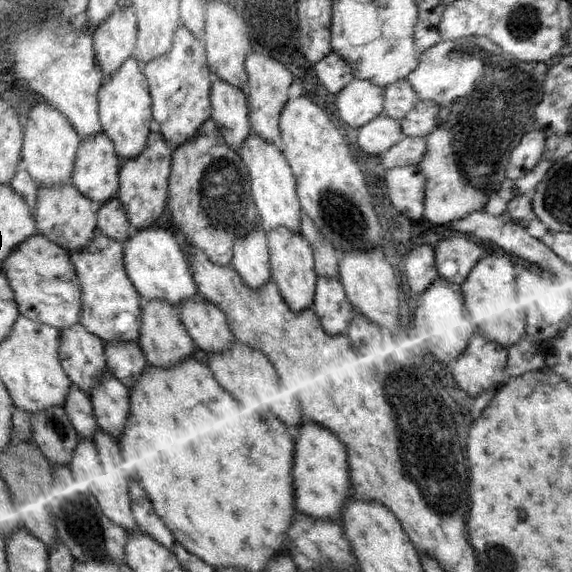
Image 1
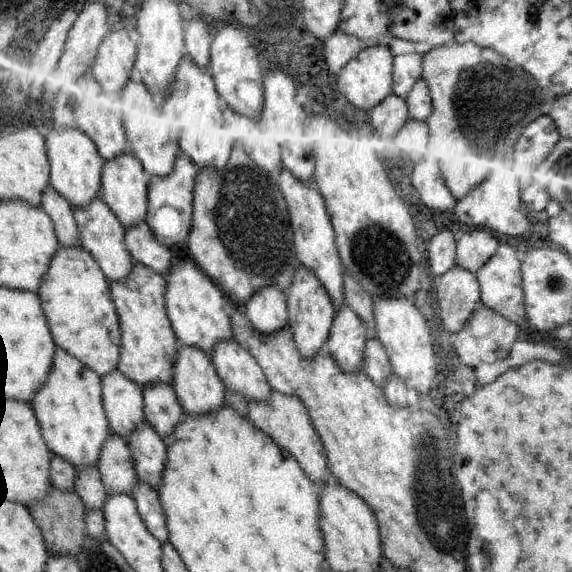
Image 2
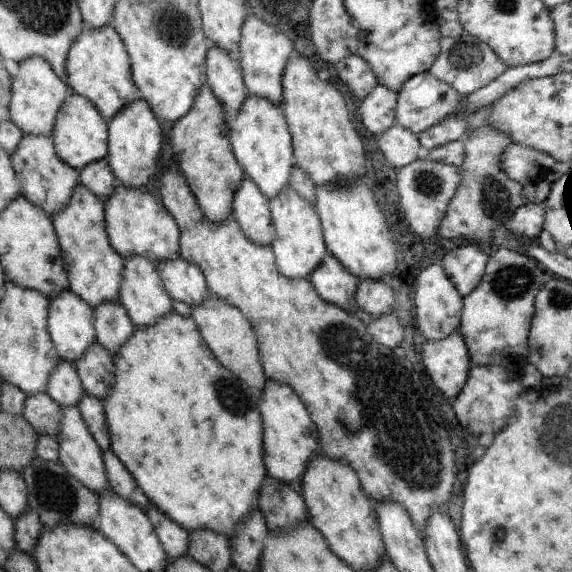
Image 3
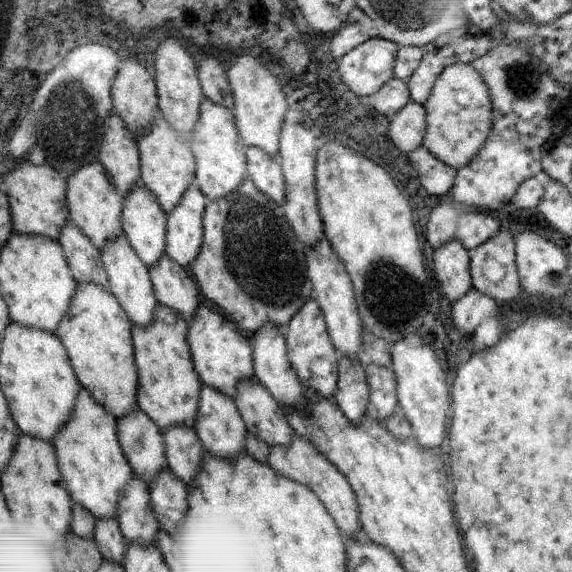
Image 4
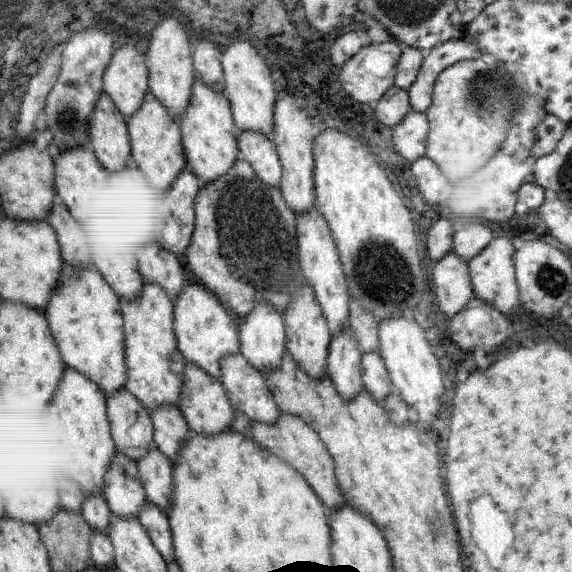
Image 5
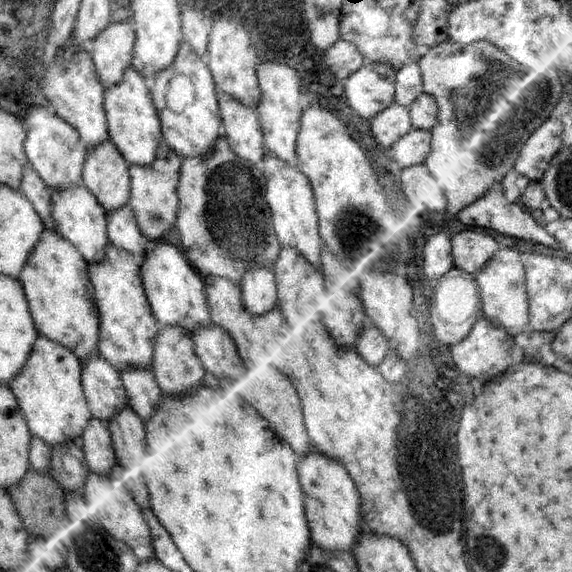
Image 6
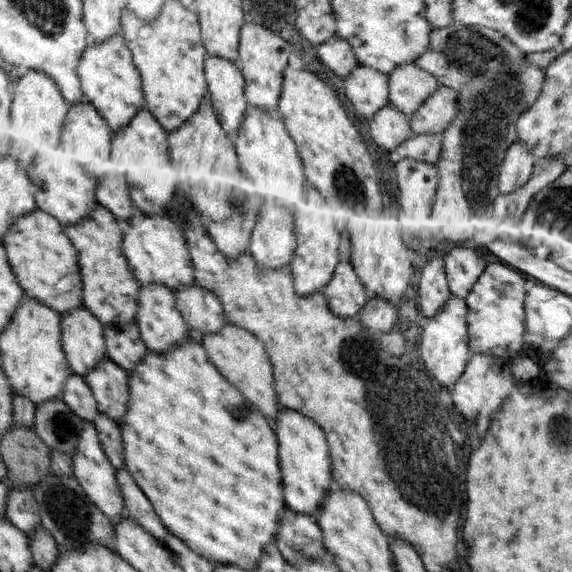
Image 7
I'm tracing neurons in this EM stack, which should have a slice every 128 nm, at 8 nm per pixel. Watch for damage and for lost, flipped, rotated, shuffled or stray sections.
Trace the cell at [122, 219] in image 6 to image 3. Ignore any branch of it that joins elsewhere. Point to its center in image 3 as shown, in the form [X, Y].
[98, 177]

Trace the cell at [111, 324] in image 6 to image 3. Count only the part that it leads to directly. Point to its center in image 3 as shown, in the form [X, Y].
[95, 271]

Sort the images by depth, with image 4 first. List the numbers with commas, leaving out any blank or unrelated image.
4, 5, 2, 6, 1, 7, 3

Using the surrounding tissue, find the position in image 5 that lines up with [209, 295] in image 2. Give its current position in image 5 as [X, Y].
[204, 294]

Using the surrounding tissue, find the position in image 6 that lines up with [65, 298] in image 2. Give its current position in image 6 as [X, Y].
[56, 301]

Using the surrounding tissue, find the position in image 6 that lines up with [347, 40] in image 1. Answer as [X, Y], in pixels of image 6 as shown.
[358, 32]

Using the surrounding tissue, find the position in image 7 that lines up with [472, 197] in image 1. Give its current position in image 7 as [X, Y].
[470, 206]

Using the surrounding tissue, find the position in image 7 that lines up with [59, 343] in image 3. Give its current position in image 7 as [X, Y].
[61, 339]

